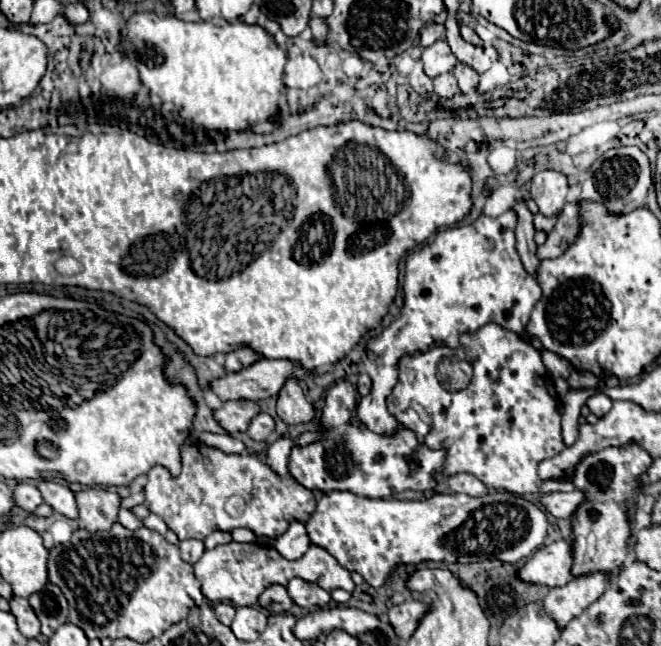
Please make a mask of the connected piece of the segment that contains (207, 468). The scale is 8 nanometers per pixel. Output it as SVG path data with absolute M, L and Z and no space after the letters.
M189 436L181 458L183 470L179 476L171 476L164 467L154 466L147 473L149 482L145 484L145 506L163 518L179 540L205 540L213 530L231 532L239 526L253 530L257 536L277 538L287 530L291 520L307 522L315 510L313 492L295 484L291 476L281 478L257 456L225 454Z

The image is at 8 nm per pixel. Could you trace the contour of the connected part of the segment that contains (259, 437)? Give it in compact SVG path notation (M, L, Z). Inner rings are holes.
M261 412L259 416L255 416L255 420L251 420L251 426L249 426L247 434L249 434L253 440L257 440L257 442L265 442L265 440L269 440L269 436L271 436L273 430L275 430L273 418L271 418L269 414Z

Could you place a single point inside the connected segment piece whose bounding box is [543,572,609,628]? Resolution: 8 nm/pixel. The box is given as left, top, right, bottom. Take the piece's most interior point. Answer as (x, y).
(563, 603)

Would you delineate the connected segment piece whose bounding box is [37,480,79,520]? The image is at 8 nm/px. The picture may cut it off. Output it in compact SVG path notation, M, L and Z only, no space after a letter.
M39 480L37 488L43 494L43 500L55 512L59 512L67 518L73 518L73 520L79 518L79 508L77 508L77 502L75 502L75 494L67 486L61 486L61 484L51 482L51 480Z

